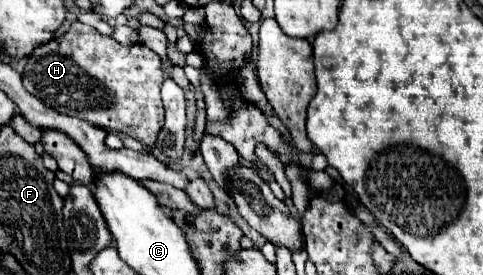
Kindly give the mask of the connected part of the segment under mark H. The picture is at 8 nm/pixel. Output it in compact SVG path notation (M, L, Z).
M81 22L71 24L69 32L65 32L63 38L51 40L49 44L35 48L23 72L23 84L27 92L43 100L49 108L55 108L57 112L67 116L87 120L101 128L113 128L117 132L129 134L147 146L155 144L157 134L163 128L165 114L163 114L163 102L159 94L163 84L161 58L145 44L123 46L115 38L103 36L95 28Z

